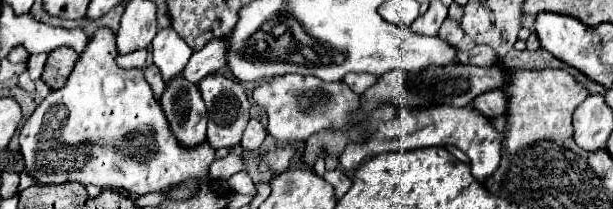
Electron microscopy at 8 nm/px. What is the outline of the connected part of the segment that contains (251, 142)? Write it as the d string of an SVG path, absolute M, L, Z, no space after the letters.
M250 120L250 122L248 122L248 128L244 130L244 136L242 136L240 146L242 146L244 150L252 152L252 150L258 150L258 148L262 146L264 138L266 138L266 128L264 128L260 122Z

